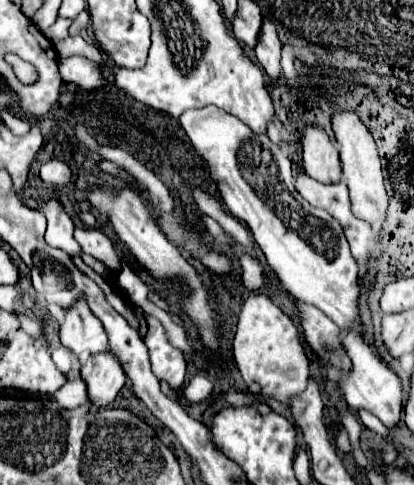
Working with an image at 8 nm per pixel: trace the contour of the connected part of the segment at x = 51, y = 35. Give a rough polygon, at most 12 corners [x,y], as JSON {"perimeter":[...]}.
{"perimeter":[[58,17],[50,29],[44,31],[46,39],[58,43],[68,37],[70,19]]}

